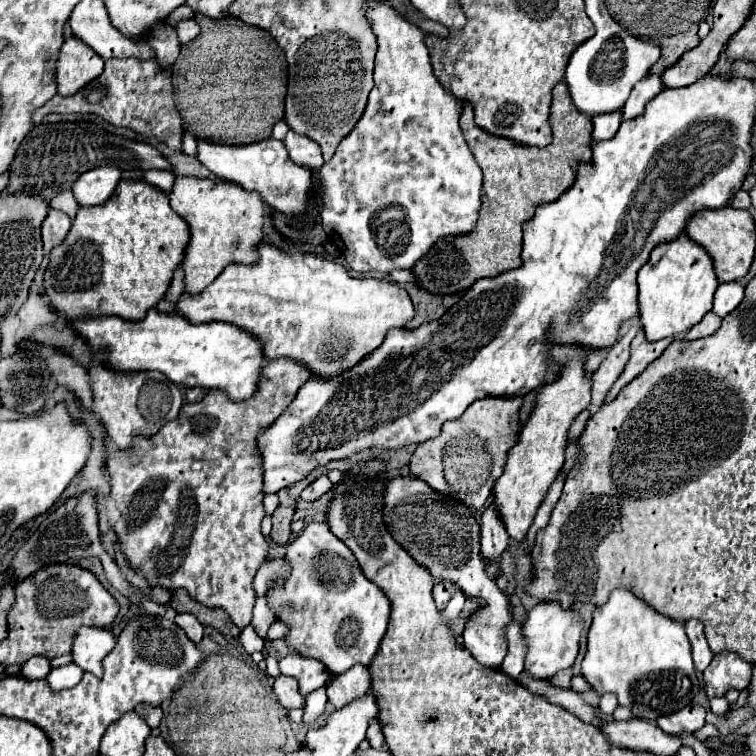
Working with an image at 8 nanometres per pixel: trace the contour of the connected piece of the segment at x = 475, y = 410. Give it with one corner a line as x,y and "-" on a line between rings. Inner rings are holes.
488,396
488,398
482,398
482,400
476,400
474,404
468,406
468,410
458,418
458,434
478,434
484,442
486,442
486,448
490,450
490,456
494,458
494,470
490,470
490,480
498,480
504,470
504,464
506,464
506,456
508,456
508,450
512,446
518,444
518,436
520,436
520,406
522,406
522,398
520,396
512,396
512,398
494,398
494,396

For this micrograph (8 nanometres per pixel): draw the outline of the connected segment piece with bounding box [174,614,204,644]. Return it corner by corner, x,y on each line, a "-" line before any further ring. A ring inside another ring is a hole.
176,614
176,618
174,618
174,624
178,624
186,634
188,634
188,638
192,640
192,642
200,642
202,640
202,636
204,636
204,626
192,616
192,614

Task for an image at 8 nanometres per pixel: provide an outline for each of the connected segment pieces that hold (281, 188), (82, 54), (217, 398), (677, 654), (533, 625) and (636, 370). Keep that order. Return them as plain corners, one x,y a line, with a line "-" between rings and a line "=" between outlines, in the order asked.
268,138
262,142
254,142
250,146
214,146
212,142
198,142
196,158
202,166
206,166
214,176
238,184
244,190
258,192
262,200
288,216
304,216
308,210
308,196
312,190
312,174
310,170
298,166
290,160
284,142
=
78,38
64,40
56,60
56,84
60,96
72,96
104,70
104,60
=
270,360
262,368
258,394
254,394
254,398
232,402
222,390
212,390
204,400
184,404
178,418
164,424
154,438
136,438
130,454
122,450
110,454
108,472
112,498
120,510
120,518
112,530
130,564
142,572
152,586
164,586
172,592
184,588
196,602
224,608
236,626
246,628
250,624
256,600
252,580
268,556
268,542
260,532
260,522
266,514
262,506
262,466
256,436
286,410
308,378
310,372
294,360
=
630,588
614,590
608,602
594,610
592,626
588,630
588,652
582,660
582,676
600,696
608,692
616,694
620,706
630,708
636,718
648,722
656,722
660,716
682,710
700,690
692,662
692,646
684,632
684,624
658,614
652,606
646,606
646,602
632,594
=
554,602
536,604
522,622
522,636
526,640
524,672
534,680
544,680
554,676
558,670
570,668
578,654
578,640
582,632
582,618
576,610
562,610
=
640,330
638,336
632,340
632,358
630,358
624,374
622,374
622,376
618,378
618,382
612,386
612,390
610,390
610,394
608,394
606,400
614,400
616,394
618,394
628,382
632,382
640,372
644,372
644,368
646,368
650,362
654,362
654,360
666,350
666,346
668,346
672,340
676,340
676,338
664,338
664,340
658,340
658,342
646,342
646,336
644,336
642,330

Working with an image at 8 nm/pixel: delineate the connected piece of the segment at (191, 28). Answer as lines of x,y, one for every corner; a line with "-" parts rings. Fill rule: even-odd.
190,18
190,20
182,20
178,26
176,26
176,32
178,32
178,40
182,44
190,42
192,38
196,38
200,34
200,26

